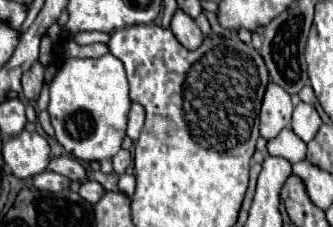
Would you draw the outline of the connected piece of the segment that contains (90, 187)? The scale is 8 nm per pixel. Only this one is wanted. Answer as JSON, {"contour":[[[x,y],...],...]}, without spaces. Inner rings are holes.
{"contour":[[[87,180],[85,184],[81,184],[79,194],[81,194],[81,198],[85,198],[89,204],[97,204],[97,202],[101,200],[101,196],[105,194],[105,190],[103,190],[103,186],[101,186],[99,182]]]}

